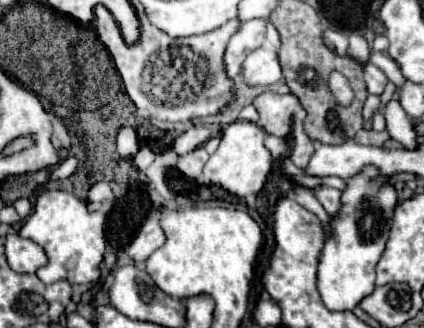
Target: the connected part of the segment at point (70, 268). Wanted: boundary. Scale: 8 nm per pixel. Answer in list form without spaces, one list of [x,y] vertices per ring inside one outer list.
[[[56,189],[40,193],[32,215],[24,219],[20,229],[20,237],[38,243],[48,255],[48,265],[38,269],[36,275],[44,283],[70,281],[76,285],[73,301],[80,301],[82,294],[94,288],[101,277],[100,263],[107,243],[104,223],[106,215],[102,211],[88,211],[86,203],[78,201],[72,193]]]

